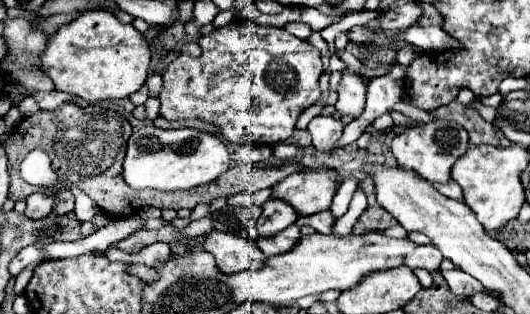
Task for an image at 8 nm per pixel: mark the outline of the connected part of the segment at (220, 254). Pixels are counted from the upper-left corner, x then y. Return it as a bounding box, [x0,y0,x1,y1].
[203,230,265,274]

